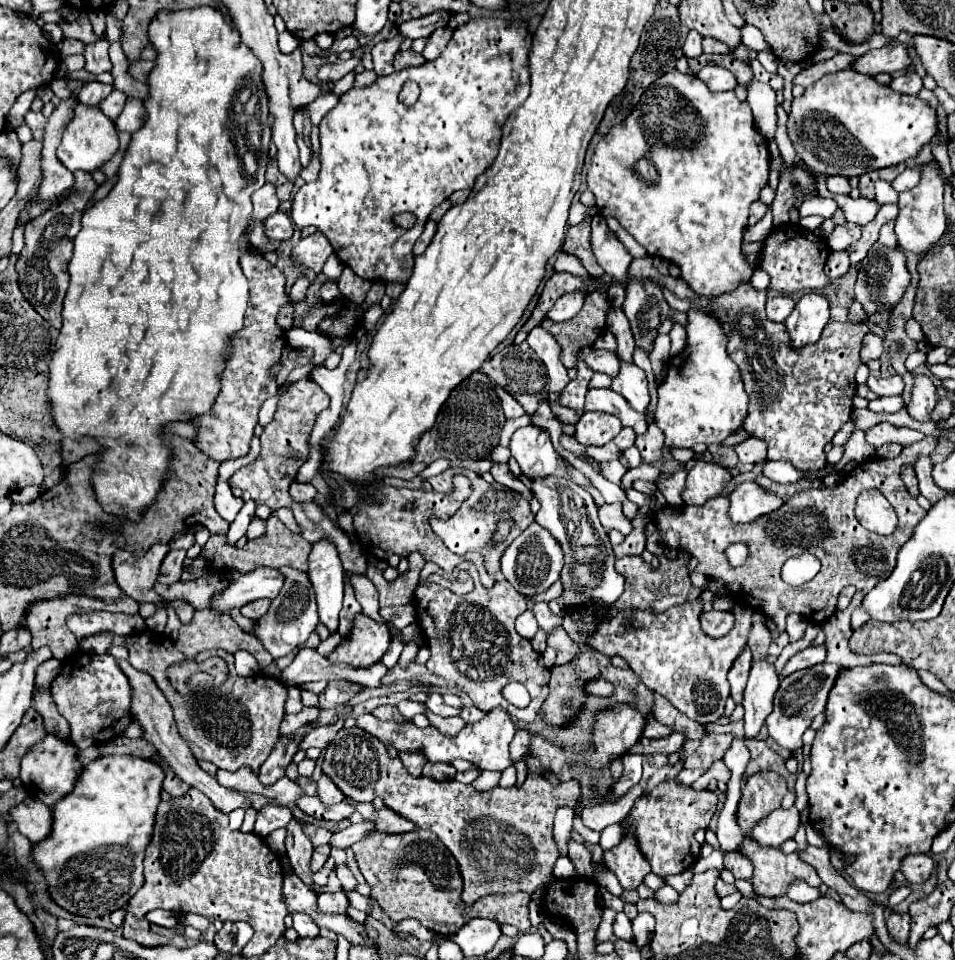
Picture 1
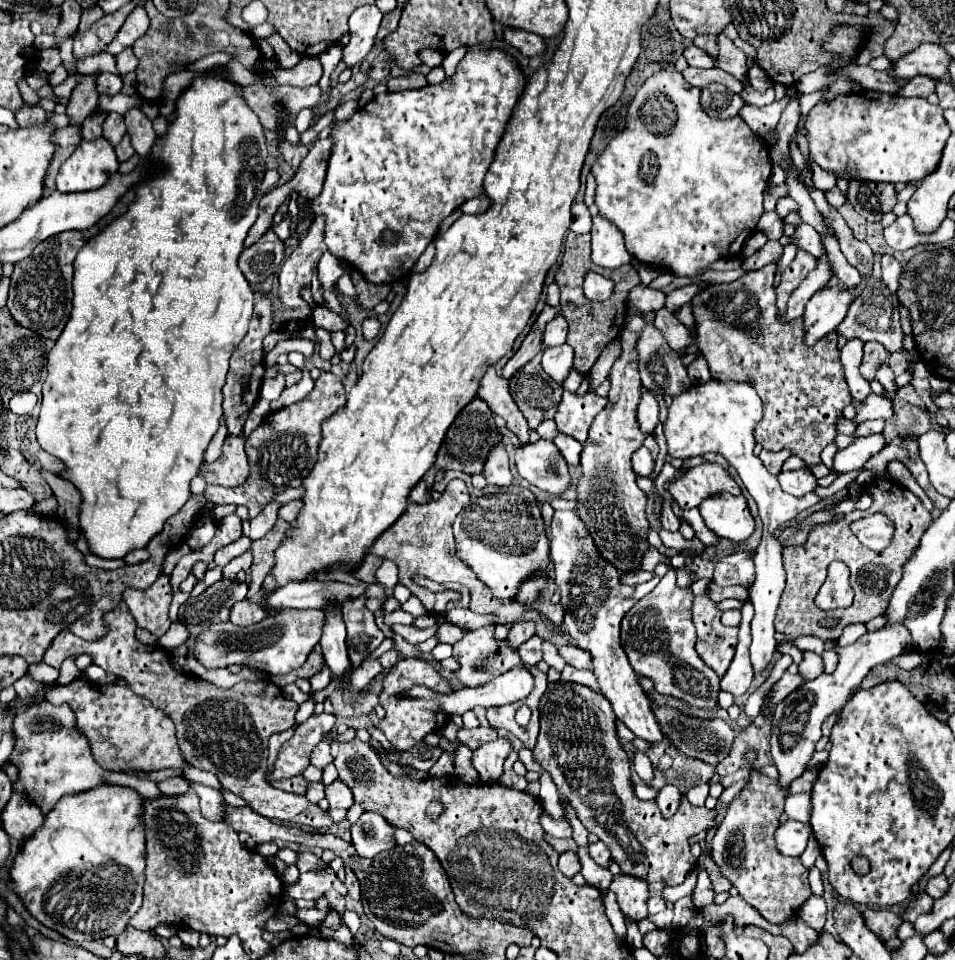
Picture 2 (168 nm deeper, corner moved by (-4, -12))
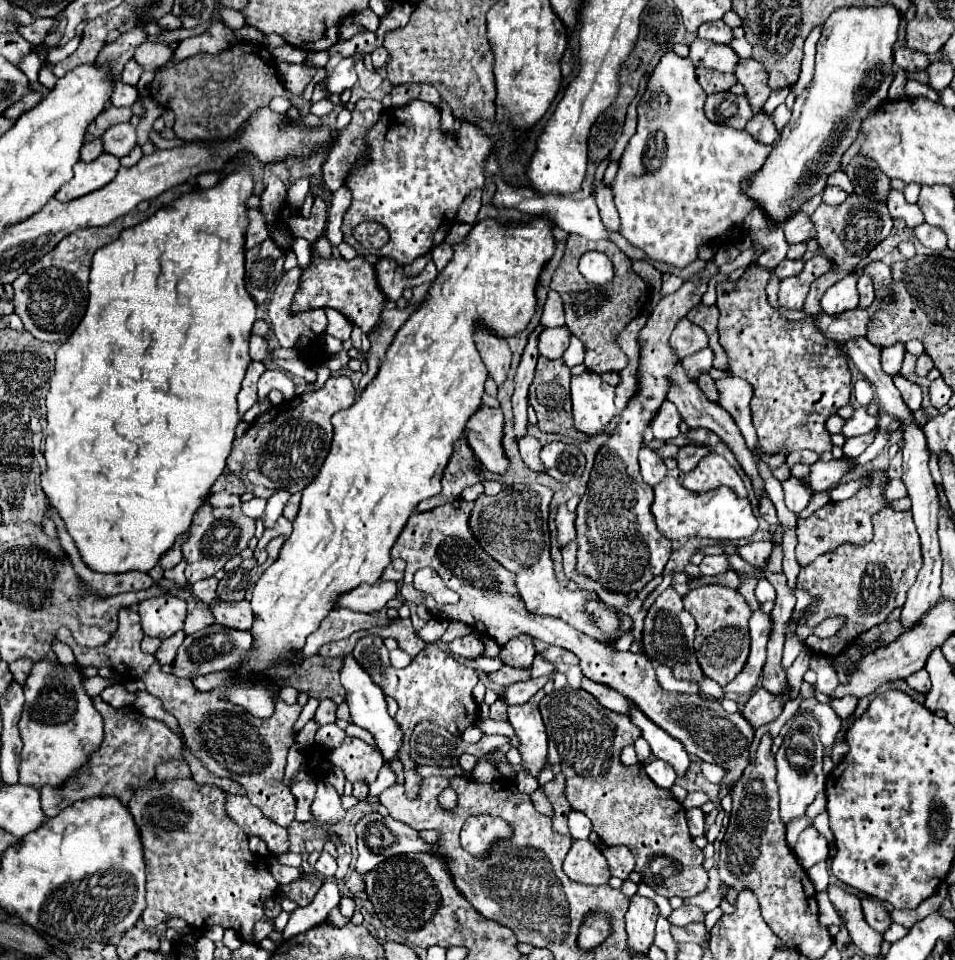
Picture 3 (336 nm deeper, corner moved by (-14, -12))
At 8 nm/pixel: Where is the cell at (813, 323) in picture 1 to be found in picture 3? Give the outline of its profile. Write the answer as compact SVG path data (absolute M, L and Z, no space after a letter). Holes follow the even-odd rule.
M853 272L847 278L839 280L835 286L831 286L821 298L821 314L837 316L837 314L857 308L859 306L857 280L859 280L859 276Z

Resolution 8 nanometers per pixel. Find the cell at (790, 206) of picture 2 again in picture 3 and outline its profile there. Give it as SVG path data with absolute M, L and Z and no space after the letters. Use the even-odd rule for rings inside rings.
M851 194L847 198L847 202L839 204L839 206L829 206L825 202L819 204L819 208L811 214L811 222L817 230L817 238L819 238L819 246L821 250L825 252L825 256L829 258L831 262L831 270L825 272L823 276L819 276L811 288L809 288L809 294L805 298L805 306L803 306L803 312L808 315L817 315L820 313L820 299L823 296L823 292L837 284L841 278L845 278L847 274L851 274L857 264L867 258L867 254L875 248L875 244L879 244L881 240L885 240L893 228L893 222L891 222L891 216L889 216L889 210L887 206L883 206L881 202L875 202L867 196L857 196L857 194Z

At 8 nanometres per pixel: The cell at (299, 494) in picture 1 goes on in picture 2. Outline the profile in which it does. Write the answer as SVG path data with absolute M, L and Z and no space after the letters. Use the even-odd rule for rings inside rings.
M293 500L293 502L285 504L285 506L281 506L281 508L279 508L279 518L285 520L285 522L293 522L293 520L297 518L301 506L303 506L303 504L301 504L299 500Z

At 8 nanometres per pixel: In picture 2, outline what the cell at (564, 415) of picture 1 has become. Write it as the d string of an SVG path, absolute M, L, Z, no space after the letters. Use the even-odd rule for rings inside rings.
M565 390L559 410L555 414L557 430L573 436L579 442L585 442L589 426L591 426L593 418L605 408L605 402L607 400L597 396L595 392L587 392L583 396L577 396L577 394Z

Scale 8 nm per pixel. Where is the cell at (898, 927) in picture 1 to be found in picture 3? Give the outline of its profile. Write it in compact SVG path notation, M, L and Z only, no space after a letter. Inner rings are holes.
M863 898L863 900L861 900L861 906L863 906L865 920L867 920L867 924L869 924L873 930L877 930L877 932L881 932L881 934L883 934L885 930L889 930L889 926L893 924L893 920L891 920L891 916L889 916L889 912L885 910L883 904L879 904L877 900Z

